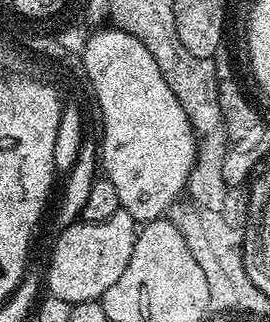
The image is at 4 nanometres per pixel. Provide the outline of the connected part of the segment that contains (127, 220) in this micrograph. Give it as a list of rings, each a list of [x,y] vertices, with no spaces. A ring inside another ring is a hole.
[[[118,210],[106,221],[88,223],[75,221],[63,228],[64,232],[52,247],[52,260],[46,269],[46,291],[71,304],[103,300],[106,289],[122,277],[126,265],[130,265],[130,253],[138,234],[138,222],[129,211]]]

